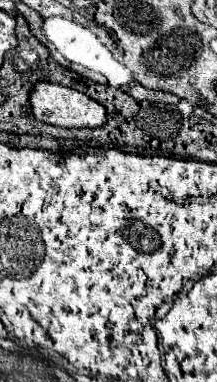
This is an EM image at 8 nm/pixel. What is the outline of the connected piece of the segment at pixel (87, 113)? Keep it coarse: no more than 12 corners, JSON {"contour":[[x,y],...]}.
{"contour":[[65,85],[31,91],[35,119],[67,127],[103,127],[107,109]]}

